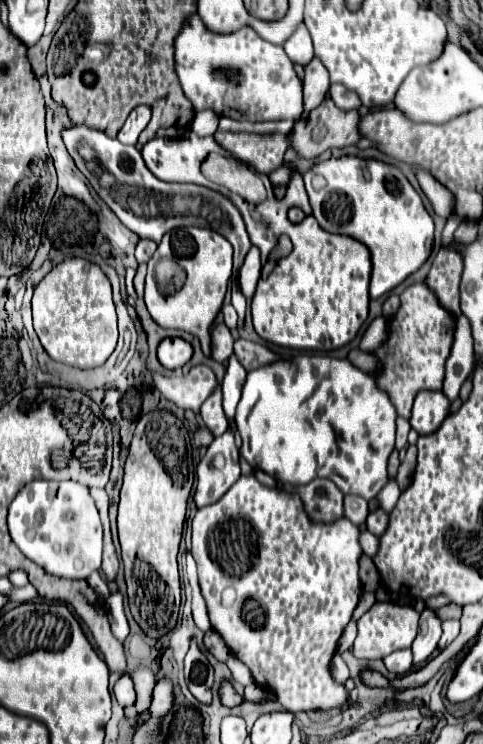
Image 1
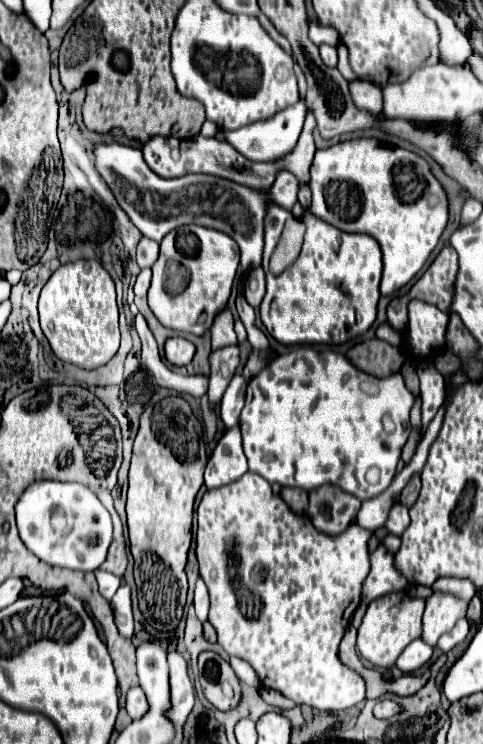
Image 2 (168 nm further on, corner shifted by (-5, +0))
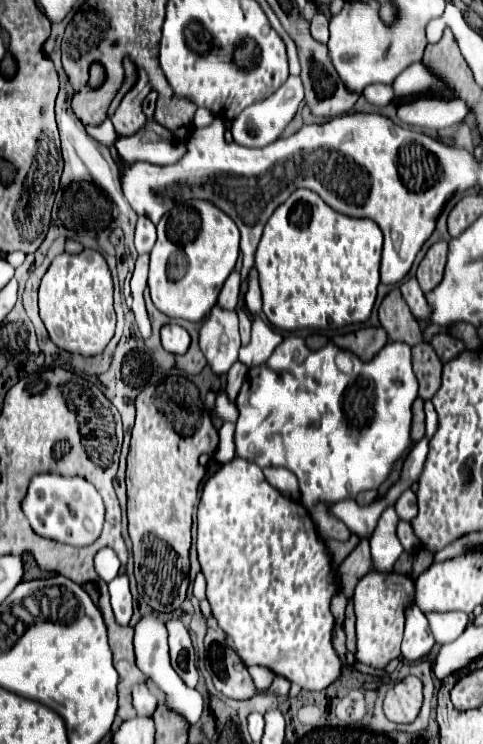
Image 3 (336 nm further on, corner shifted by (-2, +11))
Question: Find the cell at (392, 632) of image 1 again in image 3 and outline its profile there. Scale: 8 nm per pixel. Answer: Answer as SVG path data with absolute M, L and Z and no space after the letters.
M368 573L360 579L354 593L354 609L356 609L356 659L370 667L384 667L388 661L400 657L400 641L404 631L404 613L414 603L416 587L408 575L400 573Z

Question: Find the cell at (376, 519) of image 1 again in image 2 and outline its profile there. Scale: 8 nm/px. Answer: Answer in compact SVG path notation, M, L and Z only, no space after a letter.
M395 504L389 512L389 518L387 518L387 524L385 528L395 534L395 536L401 536L405 532L405 528L409 526L411 518L409 518L409 508L403 506L403 504Z

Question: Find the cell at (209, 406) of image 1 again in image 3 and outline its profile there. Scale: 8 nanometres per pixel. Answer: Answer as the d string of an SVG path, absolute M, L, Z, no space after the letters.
M214 307L200 329L200 349L216 375L226 375L230 365L238 361L240 335L236 311Z

